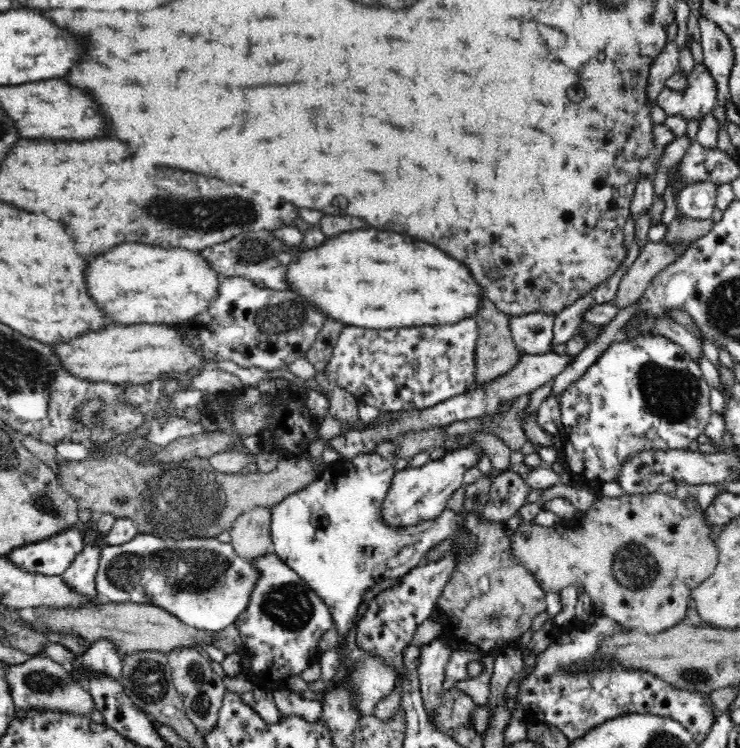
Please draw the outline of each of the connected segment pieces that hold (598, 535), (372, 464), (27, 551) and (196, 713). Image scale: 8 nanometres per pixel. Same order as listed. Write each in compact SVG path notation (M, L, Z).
M684 490L620 498L598 498L596 494L580 524L568 524L562 528L536 524L520 526L514 534L514 548L528 570L536 572L546 592L560 594L568 586L582 586L592 600L592 606L602 616L646 634L658 634L682 622L692 600L692 592L716 572L716 566L720 564L720 548L716 546L716 538L710 538L712 532L714 526L712 518L708 518L708 510L702 512L696 498L688 496Z
M378 454L338 460L326 464L302 490L272 506L270 552L296 570L324 604L330 606L340 636L338 642L344 642L344 636L356 626L358 610L370 588L382 580L404 578L410 570L424 564L428 550L464 530L466 510L462 514L444 510L440 520L406 532L390 530L382 524L382 498L388 494L394 476L392 462Z
M64 528L36 544L16 548L8 554L16 564L44 574L64 574L74 558L84 552L84 538L78 528Z
M178 648L166 656L168 656L168 664L172 666L176 692L184 702L188 718L194 722L194 726L200 732L206 732L208 728L212 728L216 724L218 712L224 706L224 694L228 690L224 688L222 676L218 672L214 672L212 660L206 654L202 654L198 648Z

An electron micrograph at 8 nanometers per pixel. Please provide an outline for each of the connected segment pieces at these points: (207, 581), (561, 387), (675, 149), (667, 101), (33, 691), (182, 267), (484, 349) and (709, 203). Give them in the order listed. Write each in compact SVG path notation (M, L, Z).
M136 534L130 542L106 546L102 550L94 588L98 598L110 604L158 606L192 628L218 632L236 624L248 610L260 578L262 572L256 560L240 558L230 544L218 538L164 540L152 534Z
M640 298L636 300L636 302L632 302L632 304L628 304L628 306L624 306L624 308L620 308L620 312L618 312L618 318L616 320L612 320L608 326L606 326L606 332L602 334L602 338L596 342L596 344L592 344L592 346L586 346L580 354L578 354L578 358L574 358L572 360L572 364L560 374L560 376L556 376L554 378L554 382L550 384L552 386L552 394L540 404L540 408L538 408L538 414L536 414L536 424L538 424L538 428L542 428L544 432L548 432L550 436L560 436L560 432L562 432L562 428L564 428L564 424L562 424L562 406L560 406L560 398L562 398L562 394L566 392L566 388L570 386L570 384L574 384L576 380L580 380L584 374L586 374L586 370L588 370L588 366L612 344L612 342L622 342L622 340L626 340L626 336L620 332L620 328L630 320L630 318L634 318L638 312L640 312L642 308L640 308Z
M684 134L684 136L676 136L676 140L672 144L666 144L662 148L662 154L660 154L660 158L656 162L656 168L654 168L656 170L656 174L654 174L656 198L662 198L662 194L666 192L670 176L674 174L674 168L682 162L690 144L692 144L692 138L688 134Z
M696 64L692 74L686 80L688 80L688 86L682 92L676 92L664 86L656 106L660 106L668 114L668 118L682 116L686 122L696 120L702 124L706 114L712 114L716 106L716 100L718 100L716 84L708 74L708 70L704 68L704 64Z
M34 656L28 662L20 666L12 666L8 670L6 680L10 682L12 698L18 708L24 710L40 710L40 712L62 712L62 714L76 714L76 716L90 716L90 712L96 708L94 696L86 688L86 682L74 674L74 670L62 668L62 664L46 658L46 656Z
M120 244L88 262L84 270L88 294L106 316L124 326L172 326L204 312L216 298L218 276L198 252L154 248L146 244Z
M486 296L480 298L480 304L478 304L474 314L476 314L474 320L480 324L480 340L478 340L478 346L476 346L476 362L474 362L476 376L474 376L474 384L470 386L470 390L466 394L476 392L478 388L488 386L494 380L498 380L500 376L512 372L520 364L520 360L522 360L522 354L514 346L514 338L512 338L512 332L508 328L508 314L500 312L496 308L496 304L490 298L486 298Z
M698 182L692 186L684 186L674 192L674 202L680 216L690 216L694 220L706 220L716 212L716 188L720 184Z

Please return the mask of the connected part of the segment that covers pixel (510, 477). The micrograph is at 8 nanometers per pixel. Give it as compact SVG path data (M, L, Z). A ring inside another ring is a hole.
M510 468L510 472L500 472L498 476L492 476L492 488L490 488L490 500L480 512L484 520L488 522L502 522L506 524L520 508L524 508L524 502L528 498L530 486L518 474Z

